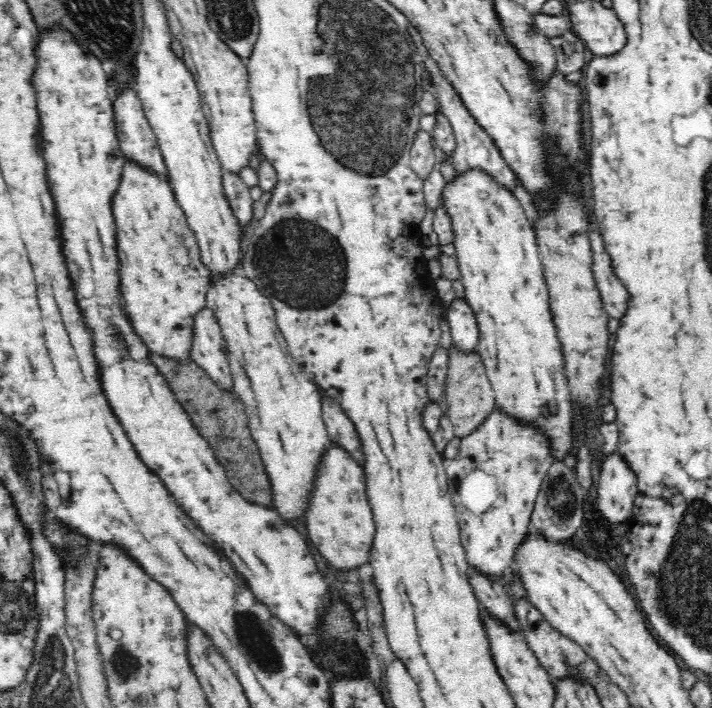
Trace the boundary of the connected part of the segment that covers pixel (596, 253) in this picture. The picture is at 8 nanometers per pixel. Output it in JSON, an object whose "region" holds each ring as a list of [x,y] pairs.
{"region":[[[592,232],[590,234],[590,252],[592,253],[591,271],[600,295],[602,306],[609,316],[619,318],[626,309],[626,288],[619,282],[618,277],[610,266],[610,257],[602,246],[602,239]]]}

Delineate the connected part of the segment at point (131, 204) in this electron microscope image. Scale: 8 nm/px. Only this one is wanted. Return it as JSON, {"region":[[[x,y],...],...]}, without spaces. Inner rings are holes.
{"region":[[[128,163],[118,190],[113,200],[113,213],[117,220],[118,252],[121,255],[121,296],[125,311],[151,353],[174,363],[173,366],[180,369],[181,366],[194,363],[197,318],[208,307],[208,292],[213,283],[209,265],[202,260],[201,245],[198,244],[197,236],[168,183],[142,170],[142,167]]]}

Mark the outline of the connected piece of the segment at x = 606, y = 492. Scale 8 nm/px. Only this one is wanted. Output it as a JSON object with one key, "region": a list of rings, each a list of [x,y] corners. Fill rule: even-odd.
{"region":[[[618,453],[605,456],[596,486],[596,502],[610,526],[628,522],[637,496],[635,476]]]}

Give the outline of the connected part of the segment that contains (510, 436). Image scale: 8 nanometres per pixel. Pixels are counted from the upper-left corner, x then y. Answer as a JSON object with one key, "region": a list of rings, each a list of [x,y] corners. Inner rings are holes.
{"region":[[[495,408],[493,414],[478,428],[478,432],[472,432],[472,434],[461,440],[458,456],[455,456],[452,460],[443,459],[443,465],[445,466],[445,473],[447,476],[447,487],[457,511],[458,528],[460,529],[461,541],[468,564],[473,570],[482,574],[483,578],[488,578],[491,582],[507,583],[512,577],[512,574],[516,575],[518,554],[520,554],[520,550],[522,546],[524,546],[525,540],[530,536],[531,516],[533,515],[538,496],[540,496],[541,486],[544,482],[546,473],[550,466],[552,466],[550,458],[547,458],[546,443],[542,442],[542,439],[540,439],[539,436],[536,436],[535,432],[522,432],[522,428],[516,428],[514,423],[511,423],[510,420],[506,420],[506,415],[498,414],[498,409]]]}

